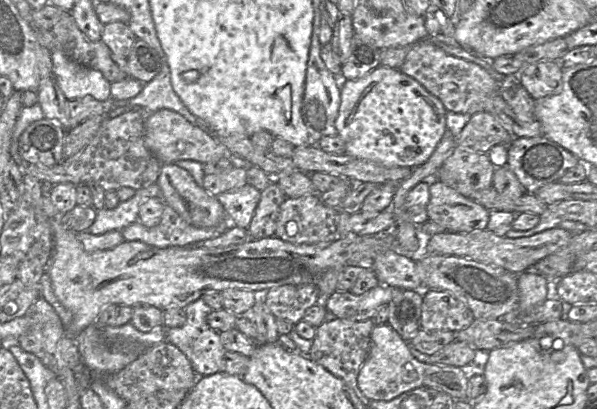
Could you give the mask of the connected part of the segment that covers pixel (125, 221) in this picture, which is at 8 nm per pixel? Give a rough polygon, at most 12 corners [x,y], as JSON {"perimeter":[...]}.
{"perimeter":[[157,183],[136,190],[114,209],[97,210],[88,232],[122,231],[138,220],[140,205],[162,197]]}

